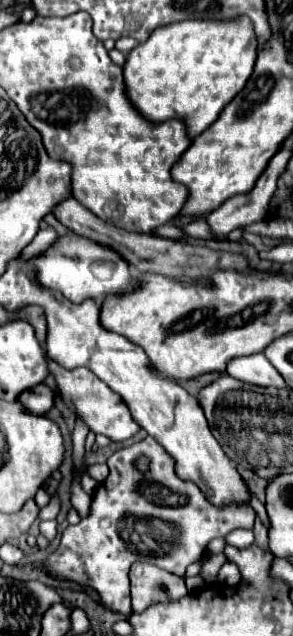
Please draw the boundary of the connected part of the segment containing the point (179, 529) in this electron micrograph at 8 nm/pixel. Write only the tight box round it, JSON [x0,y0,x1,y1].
[32,436,256,616]

